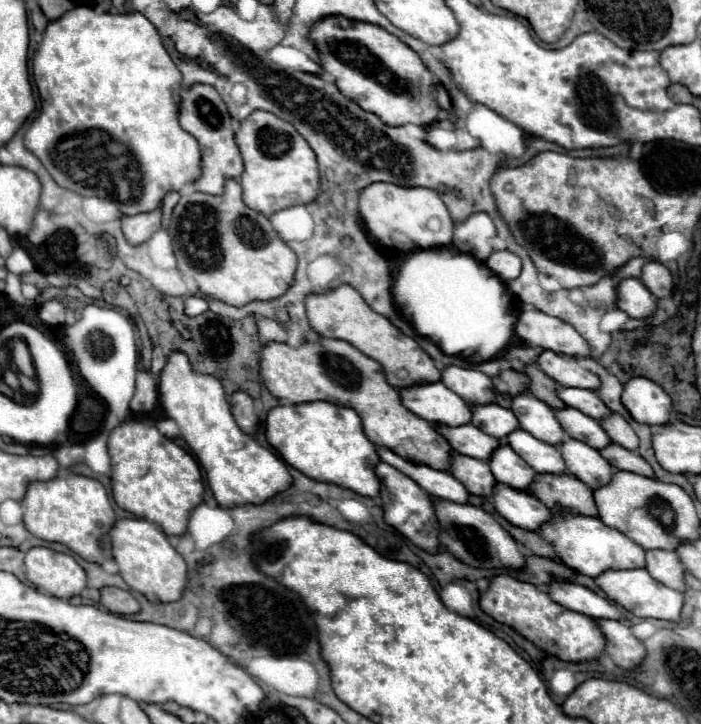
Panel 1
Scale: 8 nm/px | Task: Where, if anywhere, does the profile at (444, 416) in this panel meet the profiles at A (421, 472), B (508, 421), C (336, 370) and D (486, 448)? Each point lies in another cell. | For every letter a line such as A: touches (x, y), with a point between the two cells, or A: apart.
A: apart
B: touches (471, 414)
C: touches (413, 412)
D: touches (452, 426)

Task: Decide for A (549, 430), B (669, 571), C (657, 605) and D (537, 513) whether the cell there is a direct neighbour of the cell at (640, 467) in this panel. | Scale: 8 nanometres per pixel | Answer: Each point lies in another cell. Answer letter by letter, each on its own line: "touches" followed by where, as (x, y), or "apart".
A: apart
B: apart
C: apart
D: apart

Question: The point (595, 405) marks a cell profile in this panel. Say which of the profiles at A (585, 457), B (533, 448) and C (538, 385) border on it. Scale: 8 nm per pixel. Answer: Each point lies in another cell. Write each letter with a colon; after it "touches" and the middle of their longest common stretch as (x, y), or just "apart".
A: apart
B: apart
C: touches (560, 398)

